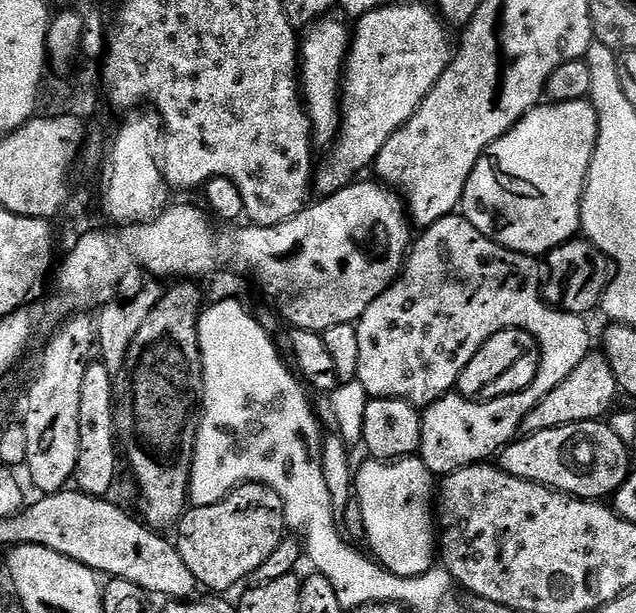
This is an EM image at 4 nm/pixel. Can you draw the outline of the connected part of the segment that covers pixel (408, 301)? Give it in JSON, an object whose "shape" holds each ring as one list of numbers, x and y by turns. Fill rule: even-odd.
{"shape":[[455,214,440,218,423,236,413,241,402,275,394,281,356,322,360,338,360,366,357,383,364,386,367,397,387,396,406,400,409,404,423,406,434,404,422,412,422,437,417,455,428,470,441,478,450,473,480,464,497,457,507,444,523,431,528,414,544,399,584,358,592,351,590,332,577,312,561,312,551,308,542,297,544,268,533,256,513,252,492,238,480,234,465,215],[505,328,520,328,531,332,542,350,537,378,524,390,502,396,498,400,466,400,451,394,447,400,439,400,457,385,464,368,475,357,484,342]]}

